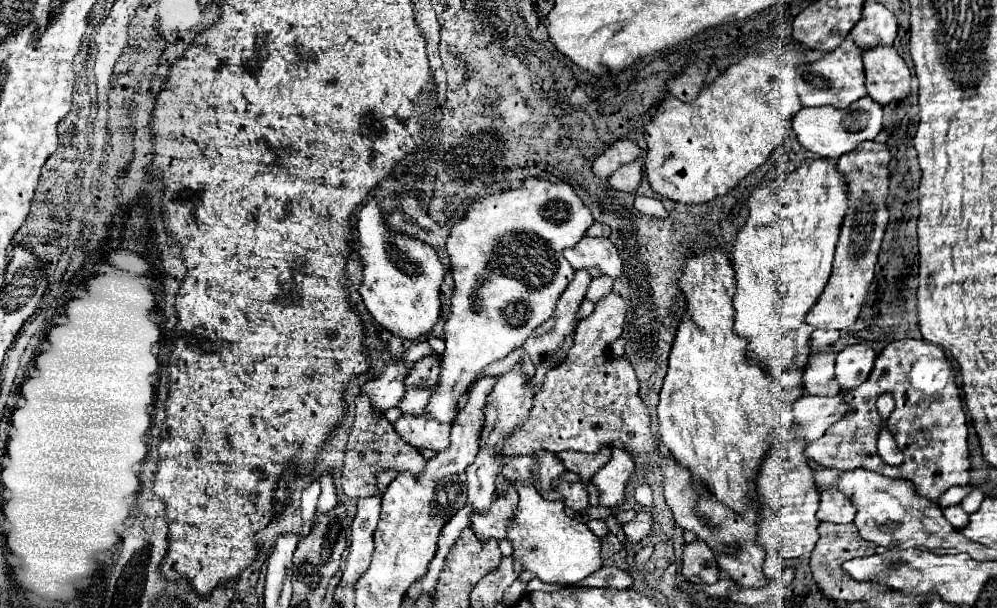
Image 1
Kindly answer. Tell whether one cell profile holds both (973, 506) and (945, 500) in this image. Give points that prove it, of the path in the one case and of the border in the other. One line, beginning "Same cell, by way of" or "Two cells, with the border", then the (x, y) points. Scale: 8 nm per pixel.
Two cells, with the border (960, 504), (961, 501), (975, 488)

